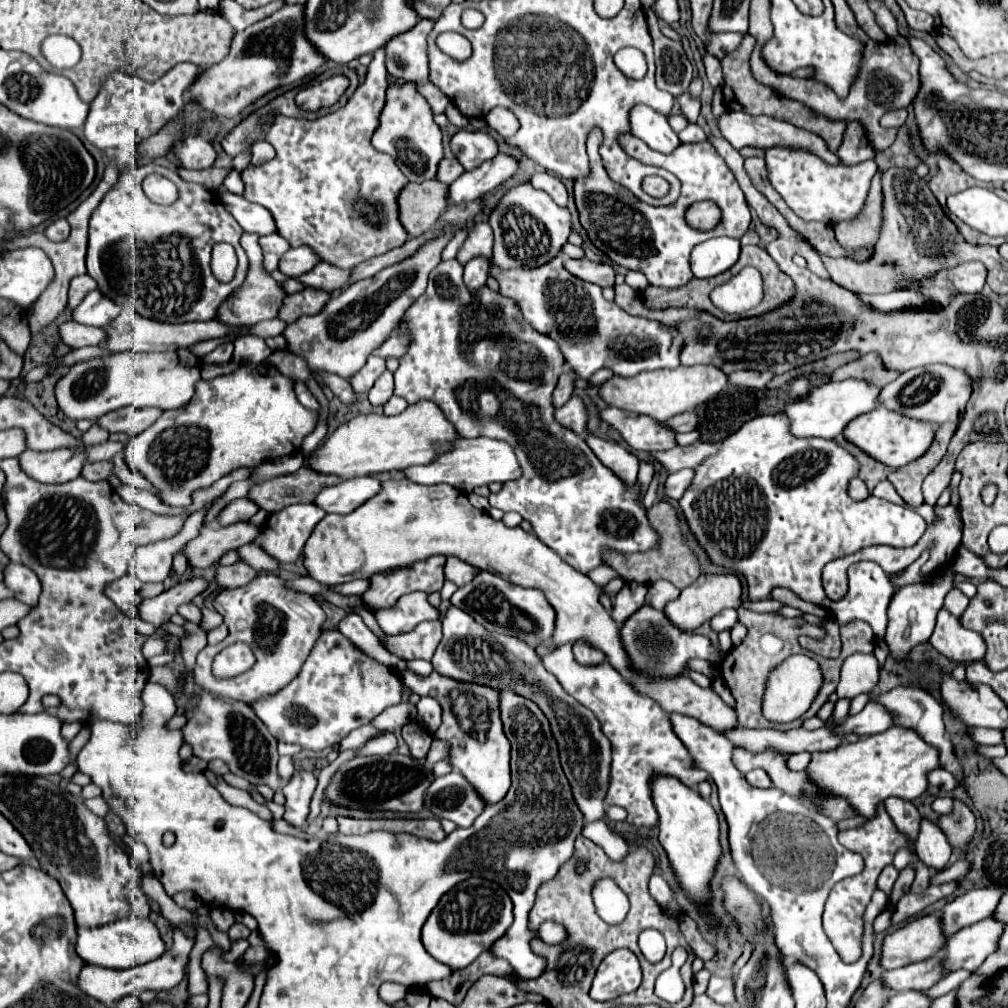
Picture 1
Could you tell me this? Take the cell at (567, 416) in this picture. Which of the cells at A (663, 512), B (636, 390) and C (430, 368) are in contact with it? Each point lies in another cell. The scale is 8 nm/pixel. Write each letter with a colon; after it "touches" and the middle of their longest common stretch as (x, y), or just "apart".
A: apart
B: apart
C: touches (564, 426)

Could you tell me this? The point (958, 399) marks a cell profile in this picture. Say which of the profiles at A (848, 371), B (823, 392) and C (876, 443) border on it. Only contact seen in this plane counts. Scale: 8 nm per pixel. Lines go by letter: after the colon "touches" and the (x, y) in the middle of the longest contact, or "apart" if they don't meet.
A: touches (890, 382)
B: touches (877, 398)
C: touches (907, 416)

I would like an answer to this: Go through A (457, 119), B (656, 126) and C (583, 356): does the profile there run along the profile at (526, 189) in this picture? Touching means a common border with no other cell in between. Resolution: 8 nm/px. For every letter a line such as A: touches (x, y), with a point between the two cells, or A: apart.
A: apart
B: apart
C: touches (515, 267)

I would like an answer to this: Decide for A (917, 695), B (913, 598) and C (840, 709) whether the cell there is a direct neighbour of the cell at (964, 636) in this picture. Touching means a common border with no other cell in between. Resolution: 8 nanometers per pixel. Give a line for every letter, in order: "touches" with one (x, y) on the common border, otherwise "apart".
A: apart
B: touches (935, 623)
C: apart

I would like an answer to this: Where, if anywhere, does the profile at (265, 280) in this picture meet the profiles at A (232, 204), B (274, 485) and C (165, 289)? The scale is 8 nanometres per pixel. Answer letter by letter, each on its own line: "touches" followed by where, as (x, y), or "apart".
A: touches (252, 232)
B: apart
C: touches (243, 279)

